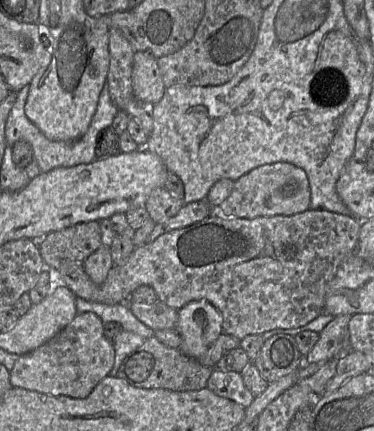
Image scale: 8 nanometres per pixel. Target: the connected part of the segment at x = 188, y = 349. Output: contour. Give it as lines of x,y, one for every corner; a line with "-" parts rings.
205,299
192,300
178,310
175,330
181,336
180,351
198,360
223,332
223,317

